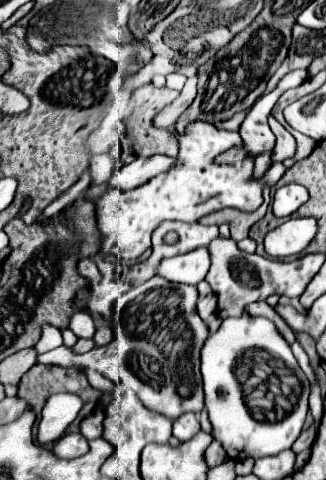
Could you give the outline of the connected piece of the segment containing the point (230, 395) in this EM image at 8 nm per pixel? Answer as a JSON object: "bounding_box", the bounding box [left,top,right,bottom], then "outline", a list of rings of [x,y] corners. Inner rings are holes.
{"bounding_box":[200,315,310,461],"outline":[[[240,315],[240,317],[228,317],[228,319],[224,319],[222,325],[220,325],[220,329],[218,329],[216,333],[212,333],[212,335],[206,339],[206,343],[204,343],[202,351],[200,351],[200,369],[202,369],[202,379],[204,379],[206,409],[208,409],[210,423],[212,423],[212,427],[214,427],[214,439],[218,439],[218,441],[224,445],[228,457],[232,457],[234,461],[242,461],[244,457],[260,459],[260,457],[268,457],[268,455],[278,455],[280,451],[292,447],[292,443],[298,439],[298,435],[300,435],[300,431],[302,431],[302,427],[304,427],[304,419],[306,419],[306,413],[308,413],[308,393],[310,393],[310,389],[308,389],[308,383],[306,383],[304,373],[302,373],[300,367],[296,365],[296,359],[294,359],[294,355],[292,355],[292,351],[290,351],[290,345],[286,343],[286,339],[282,339],[282,335],[278,333],[278,329],[274,327],[274,323],[272,323],[270,319],[264,319],[264,317],[250,317],[250,315]],[[248,409],[252,411],[252,415],[254,415],[256,419],[264,419],[264,415],[266,415],[266,417],[268,417],[268,415],[270,415],[270,417],[278,417],[278,419],[276,419],[276,421],[268,421],[268,419],[256,421],[256,419],[250,415]]]}

